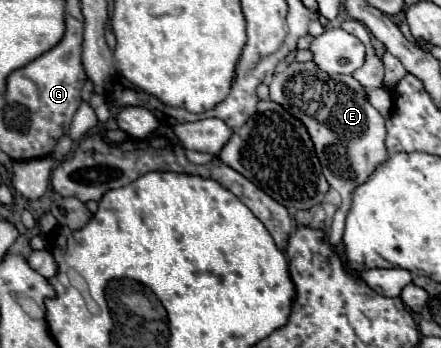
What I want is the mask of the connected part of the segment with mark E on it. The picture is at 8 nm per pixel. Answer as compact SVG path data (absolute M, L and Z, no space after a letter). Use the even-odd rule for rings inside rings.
M312 60L302 62L302 64L300 62L288 64L282 72L274 74L268 88L270 88L270 100L272 102L282 104L282 108L286 108L292 116L298 116L298 120L302 120L302 124L306 124L306 130L310 132L310 140L314 140L316 156L322 164L322 174L326 176L328 184L342 196L342 206L334 212L332 228L330 228L330 236L328 236L328 244L334 250L342 250L340 244L342 244L342 232L344 232L344 218L346 218L348 208L350 208L352 192L356 186L360 186L368 180L368 176L374 172L374 168L378 164L382 164L388 158L388 152L384 146L384 140L386 140L384 118L368 102L366 88L354 76L330 76L330 74L322 72Z

